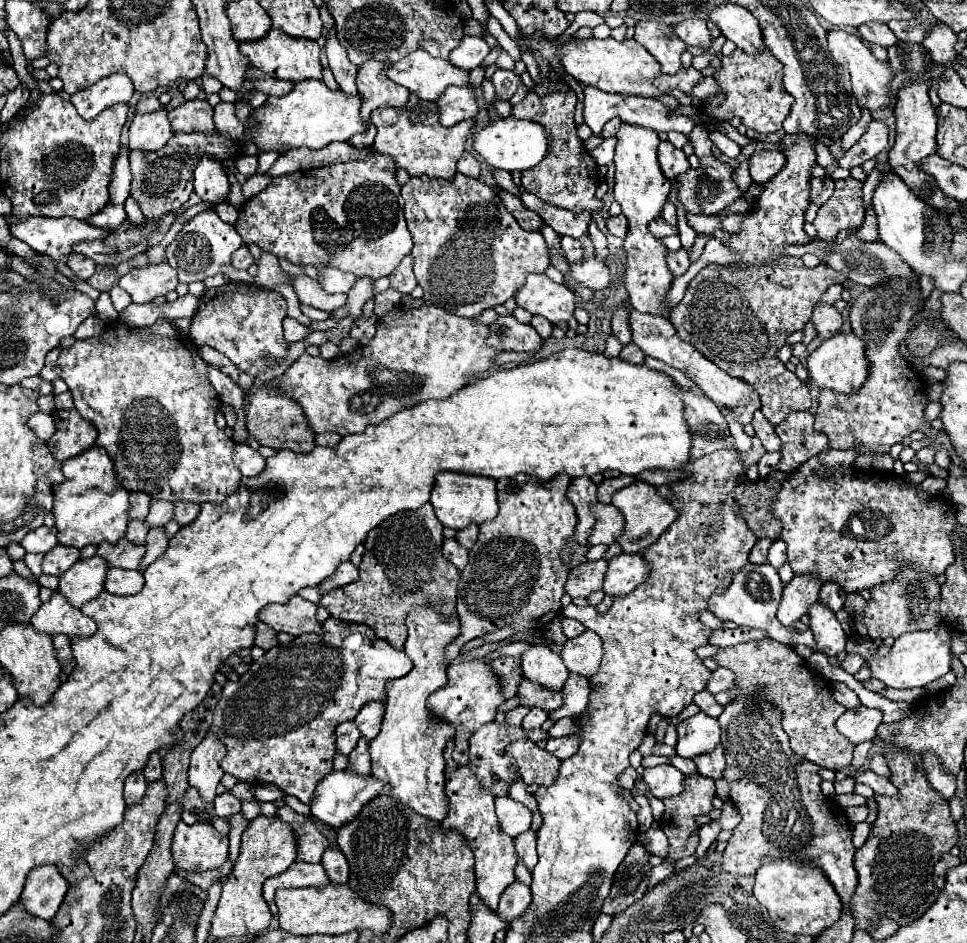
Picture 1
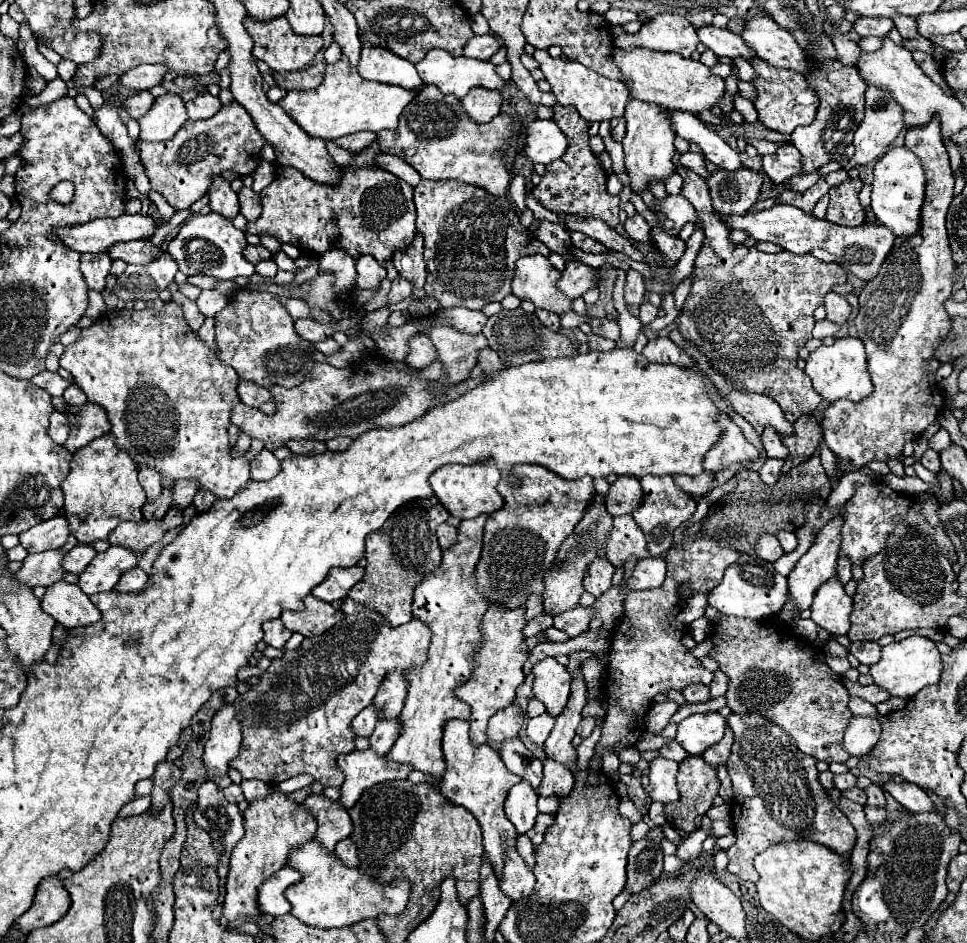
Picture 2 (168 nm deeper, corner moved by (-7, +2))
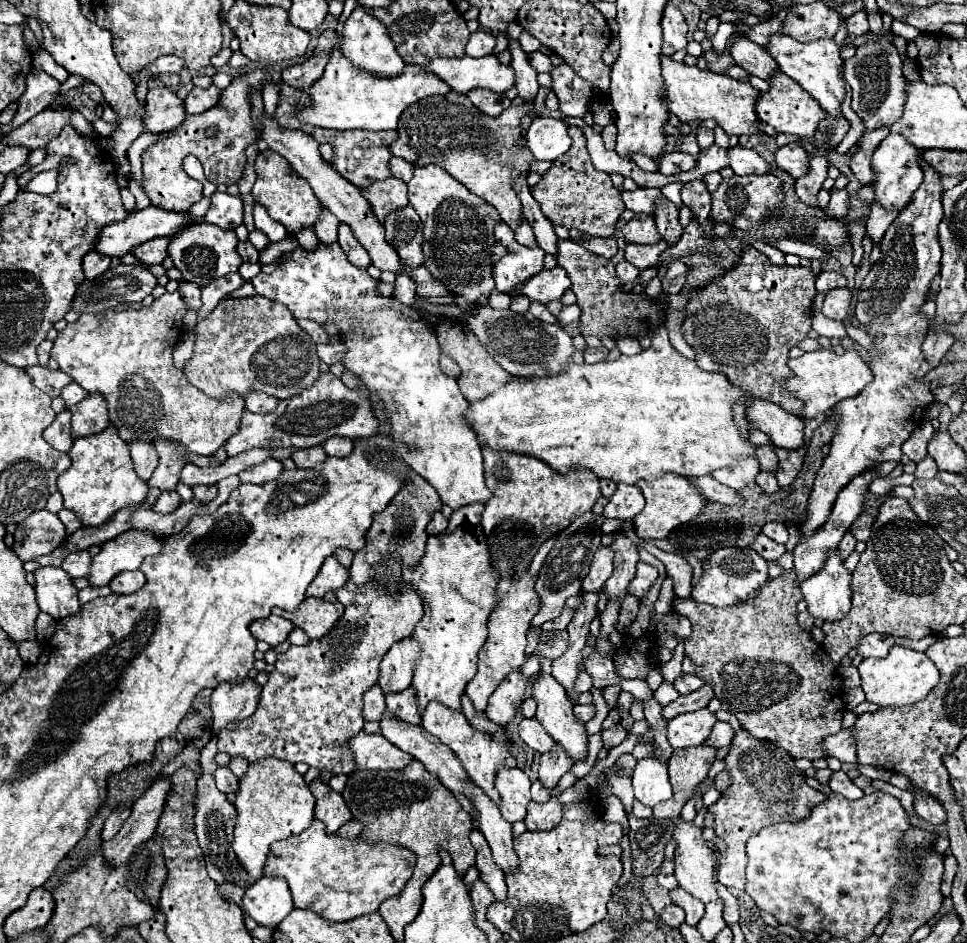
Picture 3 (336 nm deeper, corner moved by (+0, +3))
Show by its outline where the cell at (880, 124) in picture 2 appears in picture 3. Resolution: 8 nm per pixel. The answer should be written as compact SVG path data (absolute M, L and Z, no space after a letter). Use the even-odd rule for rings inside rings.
M881 28L875 40L867 40L857 46L851 60L845 60L843 78L851 86L851 108L863 120L865 128L879 128L881 124L895 124L903 116L903 106L907 100L907 80L901 74L901 56L891 40L891 30Z

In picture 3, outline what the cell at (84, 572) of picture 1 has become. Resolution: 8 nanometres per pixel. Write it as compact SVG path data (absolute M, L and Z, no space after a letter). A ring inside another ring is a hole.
M127 530L101 546L101 552L93 556L91 576L87 580L91 586L107 586L119 572L139 570L145 556L157 554L161 546L163 540L149 530Z

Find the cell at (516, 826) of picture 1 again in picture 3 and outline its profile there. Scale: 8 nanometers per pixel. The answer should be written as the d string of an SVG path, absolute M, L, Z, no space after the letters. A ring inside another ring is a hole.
M501 766L495 776L495 790L499 792L499 810L511 824L525 818L527 804L531 800L531 780L521 768Z

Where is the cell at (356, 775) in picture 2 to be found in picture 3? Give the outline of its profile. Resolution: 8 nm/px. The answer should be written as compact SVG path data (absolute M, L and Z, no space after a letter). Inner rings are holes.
M359 732L349 740L349 748L355 754L357 770L369 768L369 770L399 770L405 768L413 758L393 746L385 736L381 734L367 734Z

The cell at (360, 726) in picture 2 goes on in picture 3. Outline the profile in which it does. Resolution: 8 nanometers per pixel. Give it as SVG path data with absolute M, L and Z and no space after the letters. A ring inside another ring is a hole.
M375 684L373 688L369 688L363 696L363 718L365 720L375 720L379 722L381 720L381 714L385 710L385 696L383 696L383 690L379 684Z

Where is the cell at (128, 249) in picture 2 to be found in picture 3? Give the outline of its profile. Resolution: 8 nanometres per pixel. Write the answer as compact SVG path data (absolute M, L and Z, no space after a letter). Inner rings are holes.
M155 238L149 240L145 244L139 244L133 254L145 262L145 264L163 264L163 260L167 258L167 246L169 246L171 238Z

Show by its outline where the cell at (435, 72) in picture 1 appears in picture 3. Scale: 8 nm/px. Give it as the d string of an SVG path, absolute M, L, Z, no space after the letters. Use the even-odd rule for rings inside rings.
M493 54L485 58L437 58L431 60L427 72L437 74L451 86L451 90L461 94L467 94L473 88L507 92L515 86L511 64L501 64Z

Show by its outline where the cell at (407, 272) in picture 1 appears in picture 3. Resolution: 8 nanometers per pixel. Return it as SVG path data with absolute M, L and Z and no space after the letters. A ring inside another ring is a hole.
M411 206L399 208L383 220L387 242L397 250L403 266L413 270L423 264L423 222Z

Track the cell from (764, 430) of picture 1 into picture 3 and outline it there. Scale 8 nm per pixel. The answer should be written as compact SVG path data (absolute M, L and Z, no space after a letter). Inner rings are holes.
M759 446L757 460L763 472L777 472L777 454L773 446Z

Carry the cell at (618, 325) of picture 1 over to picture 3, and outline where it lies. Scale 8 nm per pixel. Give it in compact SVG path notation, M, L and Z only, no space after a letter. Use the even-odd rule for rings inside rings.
M621 260L621 262L617 264L617 276L621 278L623 284L629 284L629 282L633 282L633 280L639 276L639 270L637 270L631 262Z

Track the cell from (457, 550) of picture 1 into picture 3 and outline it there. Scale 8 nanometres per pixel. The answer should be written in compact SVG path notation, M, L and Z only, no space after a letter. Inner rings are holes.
M433 512L433 514L431 514L431 522L427 524L427 534L437 536L437 534L441 534L445 528L447 528L447 518L445 518L441 512Z

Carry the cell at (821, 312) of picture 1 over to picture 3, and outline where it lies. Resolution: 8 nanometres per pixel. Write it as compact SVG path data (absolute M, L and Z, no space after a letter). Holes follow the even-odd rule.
M835 288L825 294L823 302L823 314L833 320L845 320L849 314L851 304L851 292L849 288Z

